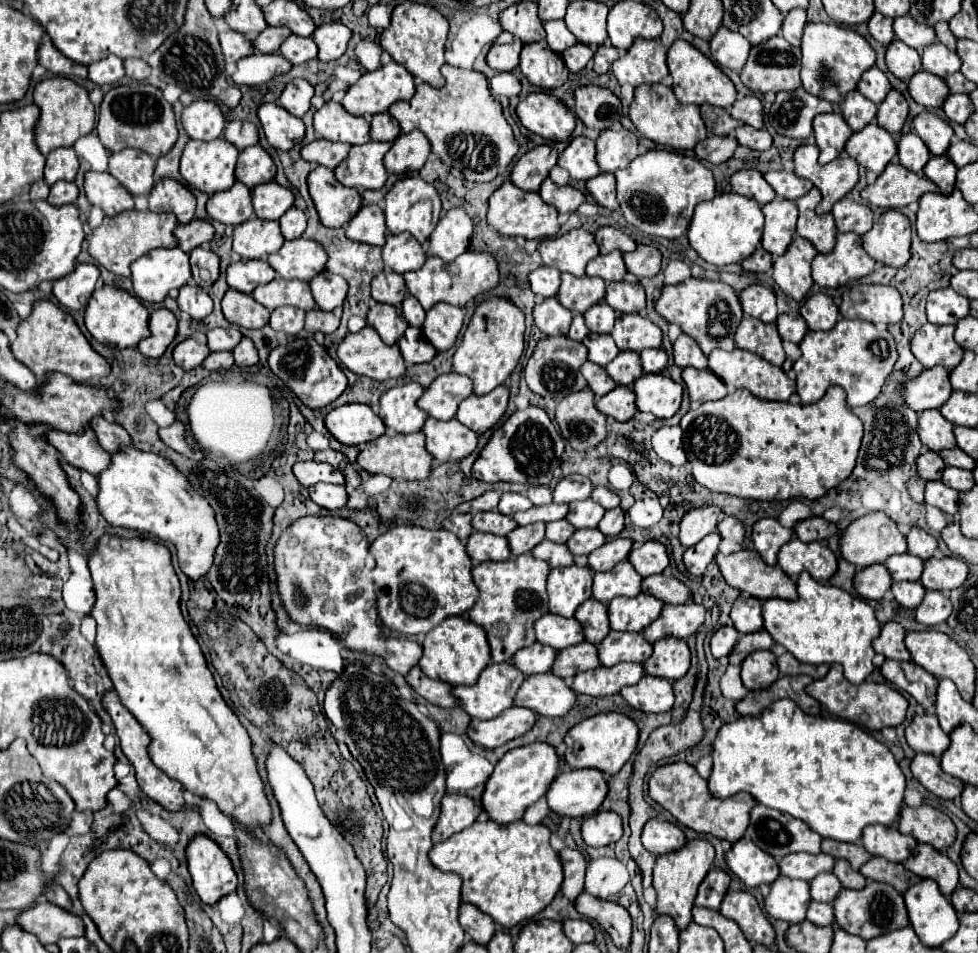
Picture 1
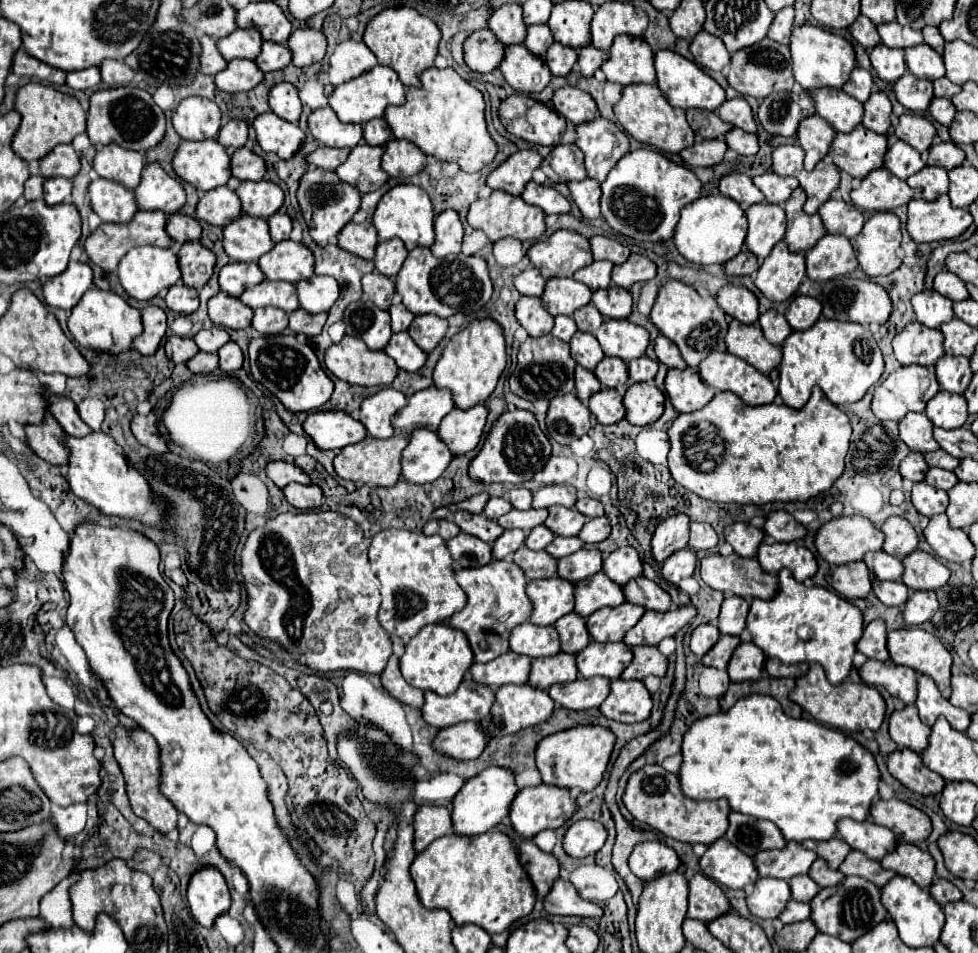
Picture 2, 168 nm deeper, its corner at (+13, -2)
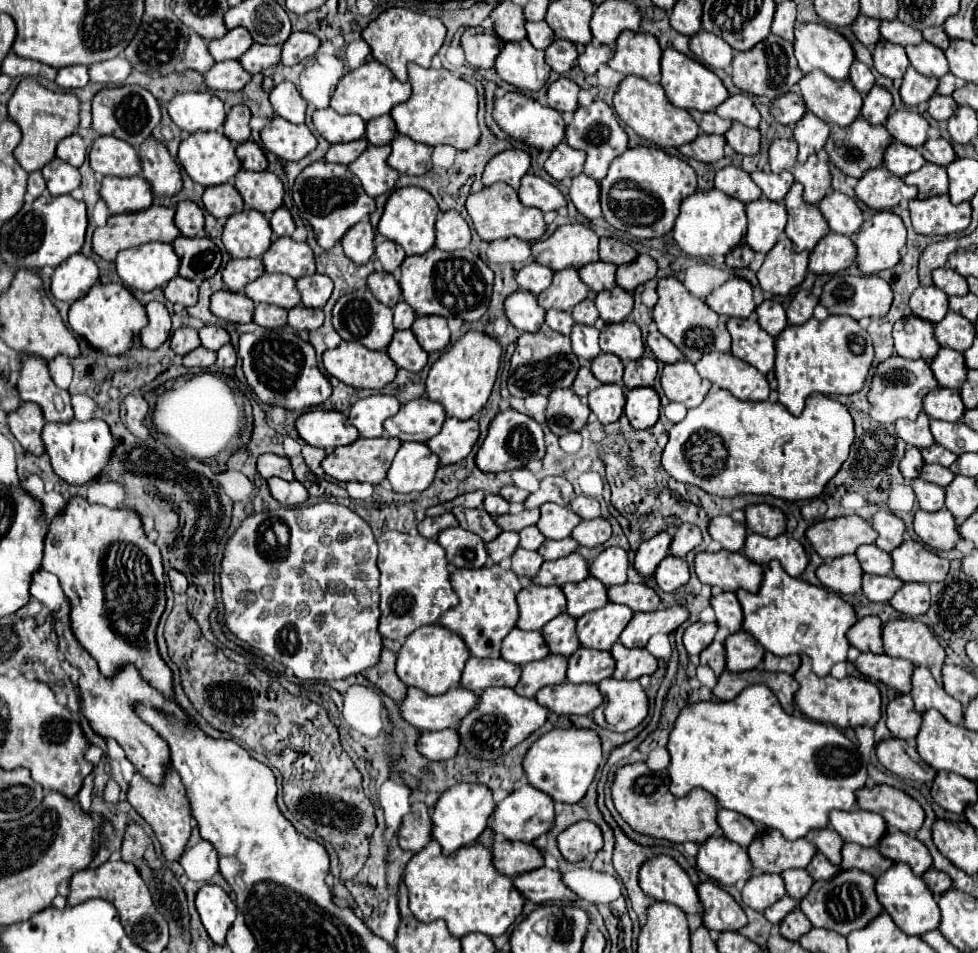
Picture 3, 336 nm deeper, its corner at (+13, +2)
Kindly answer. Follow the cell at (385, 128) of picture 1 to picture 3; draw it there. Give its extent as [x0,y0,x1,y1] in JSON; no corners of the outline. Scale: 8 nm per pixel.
[365,115,397,145]

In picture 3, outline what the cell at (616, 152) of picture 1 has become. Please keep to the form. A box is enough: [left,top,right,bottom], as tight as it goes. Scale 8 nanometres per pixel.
[565,101,627,181]

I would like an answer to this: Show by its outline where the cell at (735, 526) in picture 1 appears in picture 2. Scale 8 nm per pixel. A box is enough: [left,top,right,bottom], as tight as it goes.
[687,523,717,551]

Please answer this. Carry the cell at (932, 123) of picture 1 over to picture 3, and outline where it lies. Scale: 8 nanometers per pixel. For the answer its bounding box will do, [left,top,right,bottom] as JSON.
[885,111,929,147]

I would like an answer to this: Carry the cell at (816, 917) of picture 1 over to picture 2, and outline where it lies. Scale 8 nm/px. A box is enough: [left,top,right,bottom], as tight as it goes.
[779,901,809,923]

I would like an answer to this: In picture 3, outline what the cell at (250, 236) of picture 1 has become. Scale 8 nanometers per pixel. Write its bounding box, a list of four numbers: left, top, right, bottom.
[223,209,271,257]

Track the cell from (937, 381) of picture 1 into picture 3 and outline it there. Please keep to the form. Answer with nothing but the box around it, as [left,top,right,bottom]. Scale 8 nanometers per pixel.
[869,355,937,423]

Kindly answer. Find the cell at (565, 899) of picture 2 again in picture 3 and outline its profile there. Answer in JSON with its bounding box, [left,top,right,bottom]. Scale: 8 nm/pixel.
[515,867,577,905]

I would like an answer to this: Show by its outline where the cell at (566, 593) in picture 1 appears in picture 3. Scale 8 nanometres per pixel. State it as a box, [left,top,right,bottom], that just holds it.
[517,585,567,631]

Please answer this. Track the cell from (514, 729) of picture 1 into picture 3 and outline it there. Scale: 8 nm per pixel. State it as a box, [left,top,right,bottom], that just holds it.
[419,729,461,761]

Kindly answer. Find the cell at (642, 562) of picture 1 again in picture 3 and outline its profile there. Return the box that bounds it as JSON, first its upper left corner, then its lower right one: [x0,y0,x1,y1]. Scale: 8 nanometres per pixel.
[589,547,629,587]

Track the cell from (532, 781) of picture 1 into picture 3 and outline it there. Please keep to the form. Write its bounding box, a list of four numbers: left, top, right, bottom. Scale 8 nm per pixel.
[431,783,497,853]

